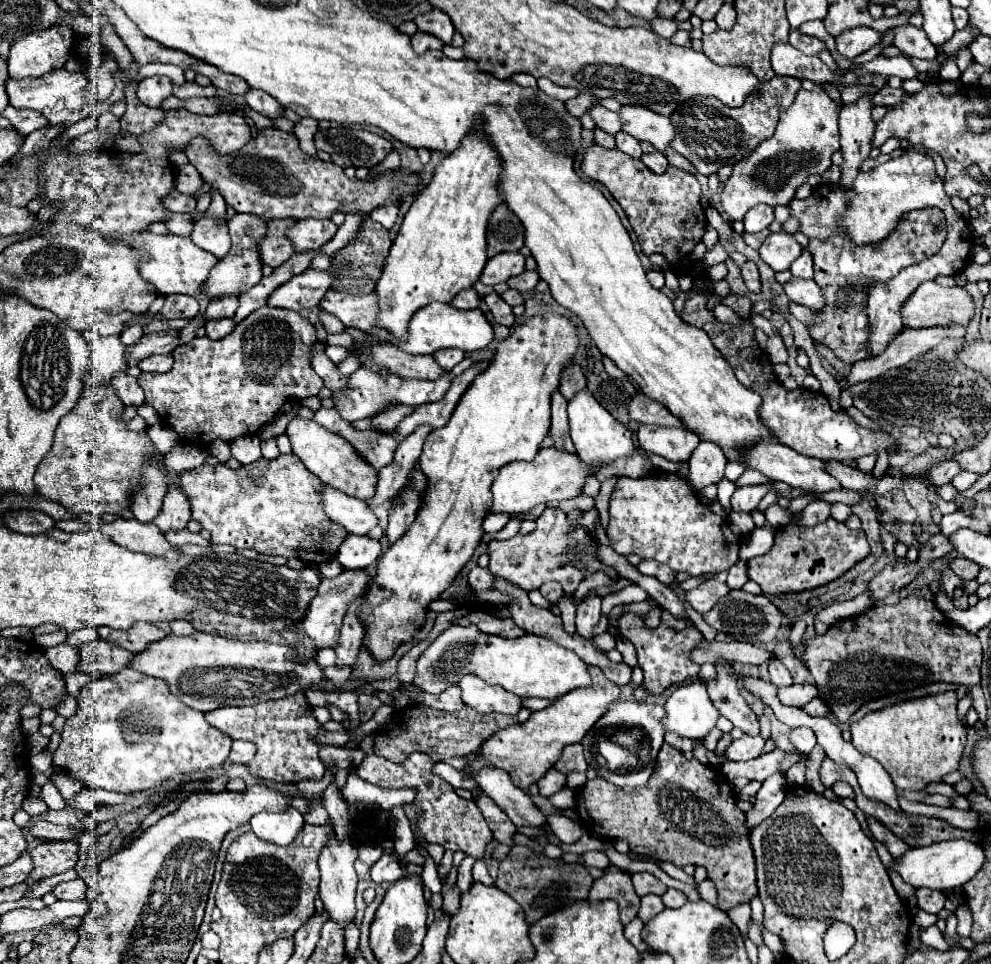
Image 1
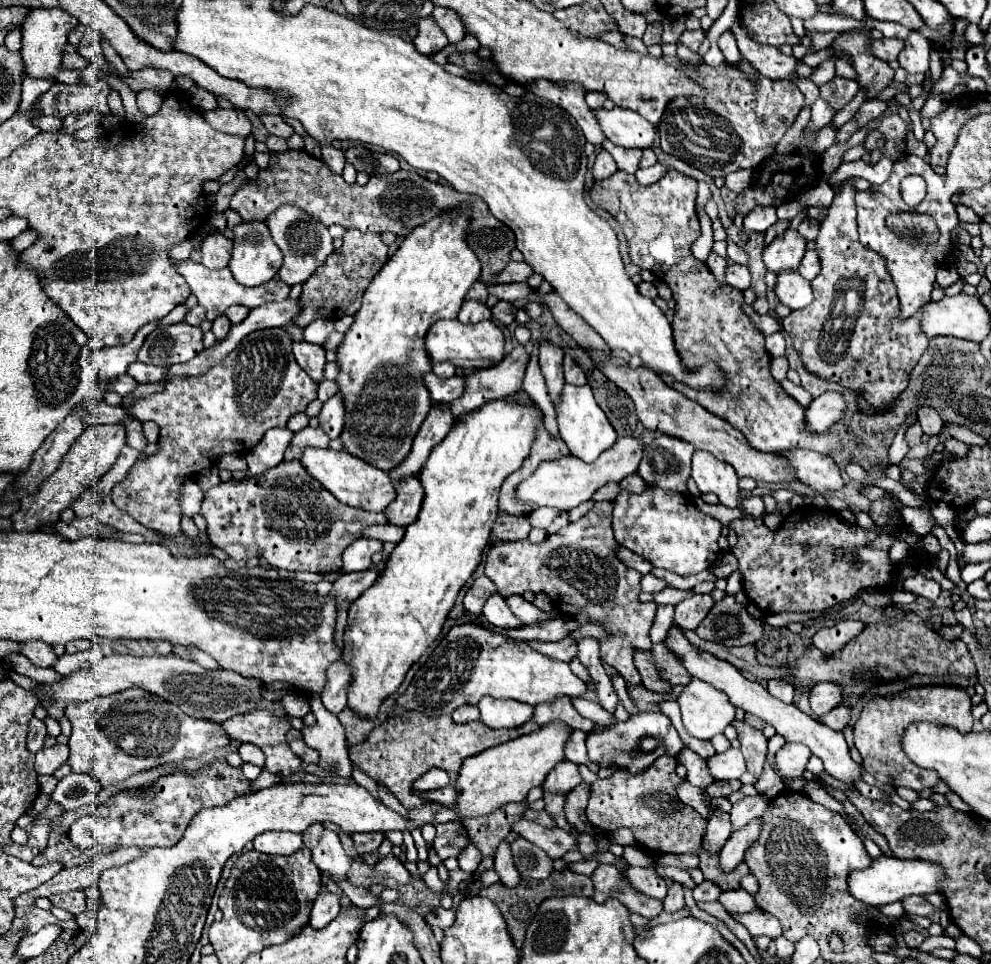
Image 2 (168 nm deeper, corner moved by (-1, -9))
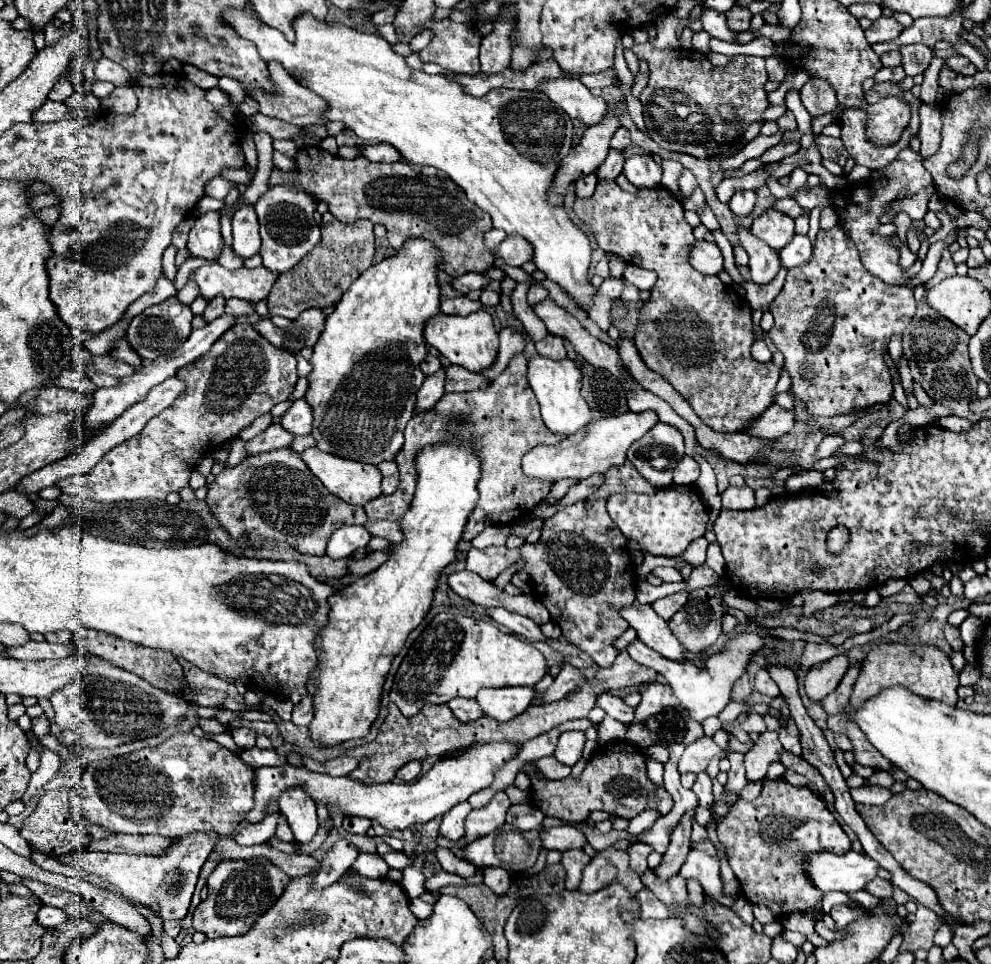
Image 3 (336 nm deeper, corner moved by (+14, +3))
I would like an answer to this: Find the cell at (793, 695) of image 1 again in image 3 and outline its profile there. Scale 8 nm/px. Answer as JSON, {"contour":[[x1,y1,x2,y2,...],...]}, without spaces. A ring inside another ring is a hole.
{"contour":[[837,655,825,663,817,663,811,667,805,679,805,691,813,701,821,701,825,695,835,691,839,681,849,669,847,655]]}

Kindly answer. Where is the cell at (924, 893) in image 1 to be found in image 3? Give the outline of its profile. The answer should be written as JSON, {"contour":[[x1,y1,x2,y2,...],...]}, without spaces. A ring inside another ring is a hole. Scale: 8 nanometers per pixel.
{"contour":[[875,877,873,881,869,881,869,887,865,887,865,891,867,893,871,893,871,895,875,895,875,897,891,897,891,893,893,893,893,885,889,883,889,881,885,881,885,879,881,879,881,877]]}

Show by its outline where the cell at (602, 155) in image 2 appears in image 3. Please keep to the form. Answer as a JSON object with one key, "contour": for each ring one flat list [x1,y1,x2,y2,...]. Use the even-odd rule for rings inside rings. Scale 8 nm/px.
{"contour":[[591,173,591,175,587,175,587,177,583,177,583,179,579,179,579,181,575,183,575,195,577,195,579,199,591,197,593,191,595,191,595,185,597,185,597,177,595,177,595,173]]}

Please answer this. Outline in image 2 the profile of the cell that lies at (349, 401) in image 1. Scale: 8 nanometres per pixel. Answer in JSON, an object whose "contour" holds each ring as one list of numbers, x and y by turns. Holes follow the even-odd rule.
{"contour":[[340,393,330,397,318,415,320,427,330,435,330,439,336,439,342,433,344,417,346,417,346,409,344,409,344,397,340,397]]}

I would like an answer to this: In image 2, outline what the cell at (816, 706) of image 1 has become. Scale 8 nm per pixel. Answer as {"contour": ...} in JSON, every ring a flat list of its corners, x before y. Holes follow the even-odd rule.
{"contour":[[838,705,830,713,820,717,820,723,832,727,834,731,842,731,848,725,848,721,850,721,850,709,846,705]]}

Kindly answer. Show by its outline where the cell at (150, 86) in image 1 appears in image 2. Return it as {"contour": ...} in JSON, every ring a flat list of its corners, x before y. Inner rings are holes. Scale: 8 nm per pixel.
{"contour":[[154,89,140,91,136,97,138,97,138,109,142,113,146,113,146,115,154,115,160,109,162,101,164,101,162,93,160,91,154,91]]}

